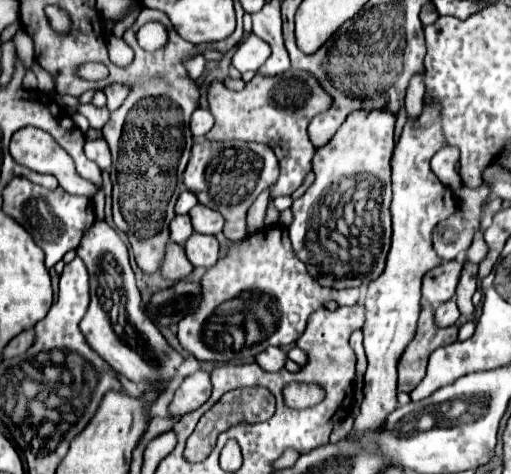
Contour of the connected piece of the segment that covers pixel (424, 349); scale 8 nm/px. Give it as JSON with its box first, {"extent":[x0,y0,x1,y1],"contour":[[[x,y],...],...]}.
{"extent":[398,306,458,394],"contour":[[[422,306],[418,330],[410,346],[402,352],[402,360],[398,360],[398,392],[410,394],[414,386],[424,378],[428,356],[440,348],[458,340],[458,328],[434,326],[434,310],[432,306]]]}

